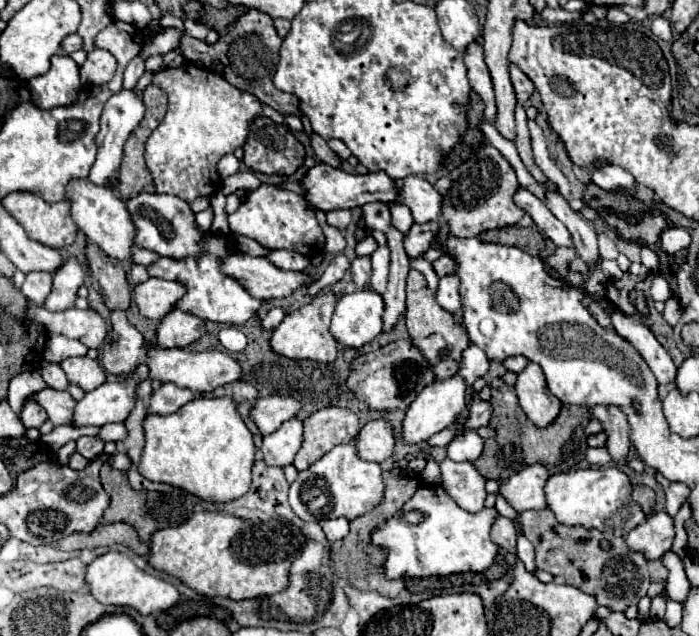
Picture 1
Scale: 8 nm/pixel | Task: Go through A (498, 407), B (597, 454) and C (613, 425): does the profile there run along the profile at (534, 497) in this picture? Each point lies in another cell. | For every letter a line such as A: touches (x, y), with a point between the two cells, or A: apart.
A: touches (529, 465)
B: apart
C: apart

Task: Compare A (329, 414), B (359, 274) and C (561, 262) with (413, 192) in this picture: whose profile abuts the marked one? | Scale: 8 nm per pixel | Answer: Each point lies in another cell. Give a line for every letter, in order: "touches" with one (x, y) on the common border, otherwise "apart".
A: apart
B: apart
C: apart

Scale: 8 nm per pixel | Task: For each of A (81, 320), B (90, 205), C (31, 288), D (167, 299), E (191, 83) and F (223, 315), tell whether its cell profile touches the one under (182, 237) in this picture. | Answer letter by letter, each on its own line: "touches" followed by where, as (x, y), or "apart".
A: apart
B: touches (132, 221)
C: apart
D: apart
E: touches (174, 195)
F: touches (187, 255)

